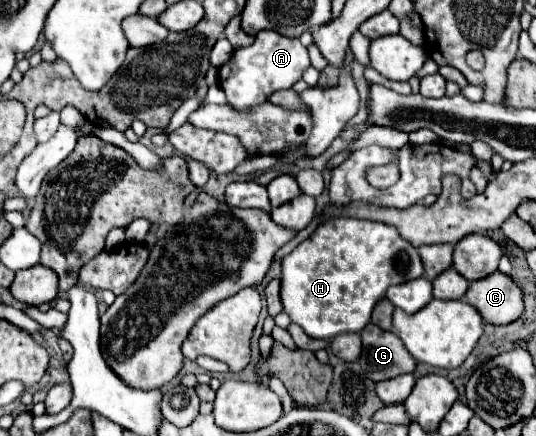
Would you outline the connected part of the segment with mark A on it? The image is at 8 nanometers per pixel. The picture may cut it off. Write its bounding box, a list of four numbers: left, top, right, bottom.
[218,30,308,110]

